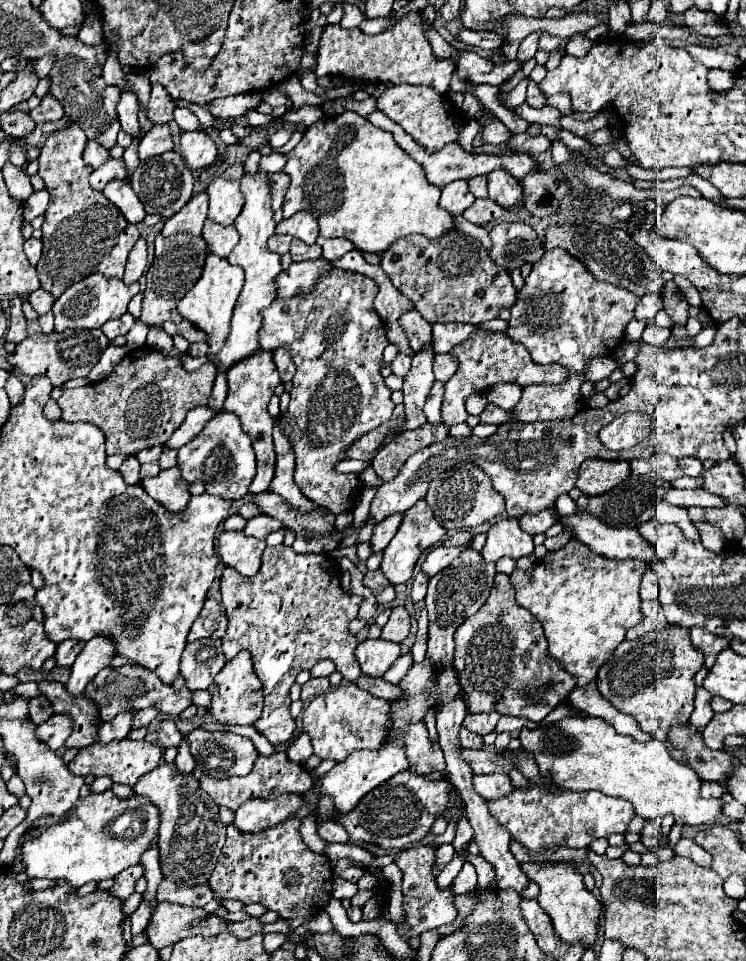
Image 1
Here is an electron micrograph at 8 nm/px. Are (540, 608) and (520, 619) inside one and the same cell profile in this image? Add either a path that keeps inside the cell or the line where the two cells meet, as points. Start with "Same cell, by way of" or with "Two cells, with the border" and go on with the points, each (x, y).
Two cells, with the border (510, 576), (518, 605), (530, 611), (542, 624), (542, 629), (547, 639), (547, 654), (549, 654), (549, 658), (559, 661)

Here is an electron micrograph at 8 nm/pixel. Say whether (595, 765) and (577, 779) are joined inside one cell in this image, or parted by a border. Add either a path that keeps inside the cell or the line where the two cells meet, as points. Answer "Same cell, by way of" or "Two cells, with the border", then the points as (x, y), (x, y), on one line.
Same cell, by way of (585, 771)

